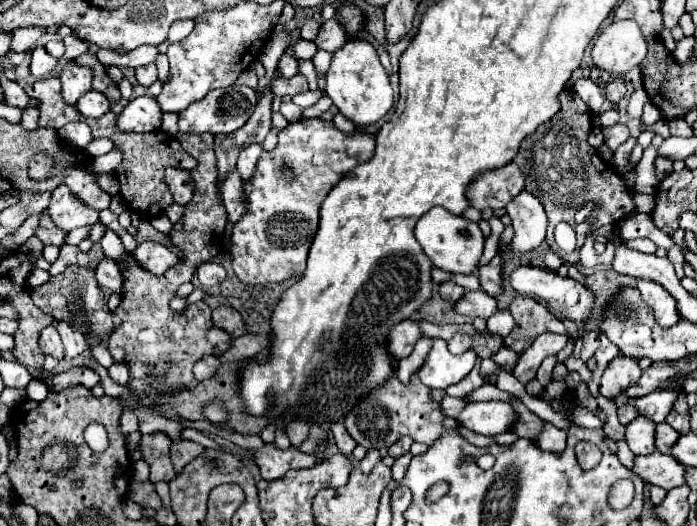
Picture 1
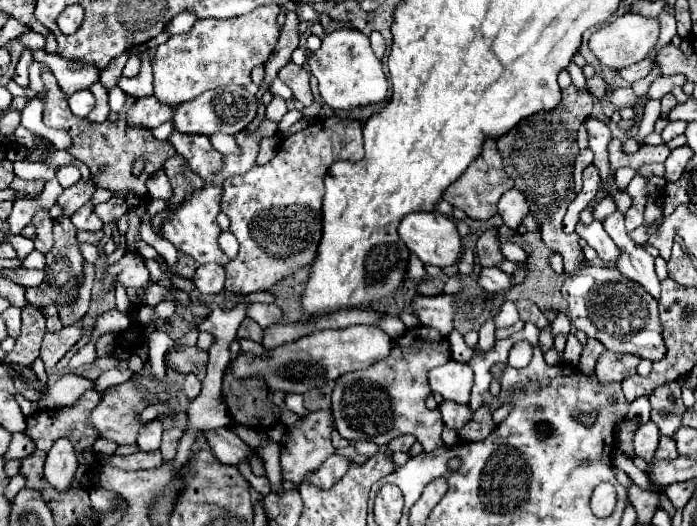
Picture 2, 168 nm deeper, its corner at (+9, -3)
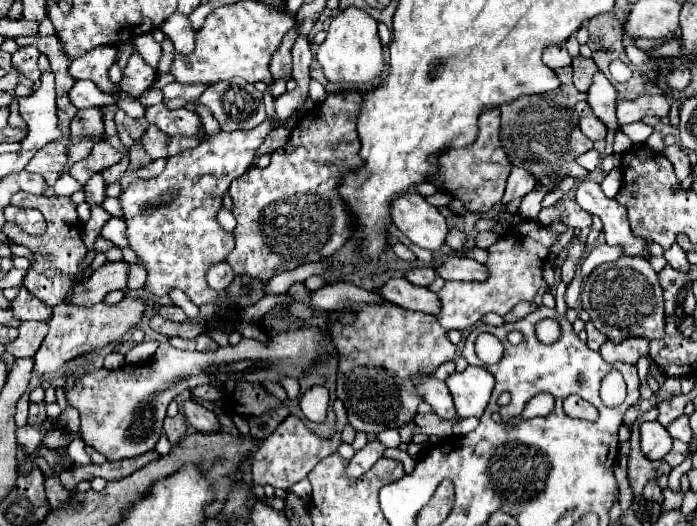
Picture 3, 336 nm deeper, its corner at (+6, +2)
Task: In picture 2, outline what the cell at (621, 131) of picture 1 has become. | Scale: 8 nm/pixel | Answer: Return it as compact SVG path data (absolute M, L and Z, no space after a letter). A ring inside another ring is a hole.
M590 117L586 121L586 129L590 135L590 149L594 151L594 161L592 165L602 173L608 173L608 143L612 141L612 131L608 129L608 125L604 125L602 121Z

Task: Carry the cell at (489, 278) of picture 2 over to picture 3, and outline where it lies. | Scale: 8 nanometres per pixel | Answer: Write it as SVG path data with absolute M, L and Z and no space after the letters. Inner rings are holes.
M463 256L447 258L435 272L443 280L485 280L487 278L485 264L479 264L479 262L475 262L471 258L463 258Z

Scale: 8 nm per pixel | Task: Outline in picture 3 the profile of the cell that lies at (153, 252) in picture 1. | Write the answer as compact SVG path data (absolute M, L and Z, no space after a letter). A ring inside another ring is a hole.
M125 262L103 264L91 278L85 278L67 294L67 302L75 306L93 306L101 302L107 292L123 290L127 286L127 270L129 264Z

